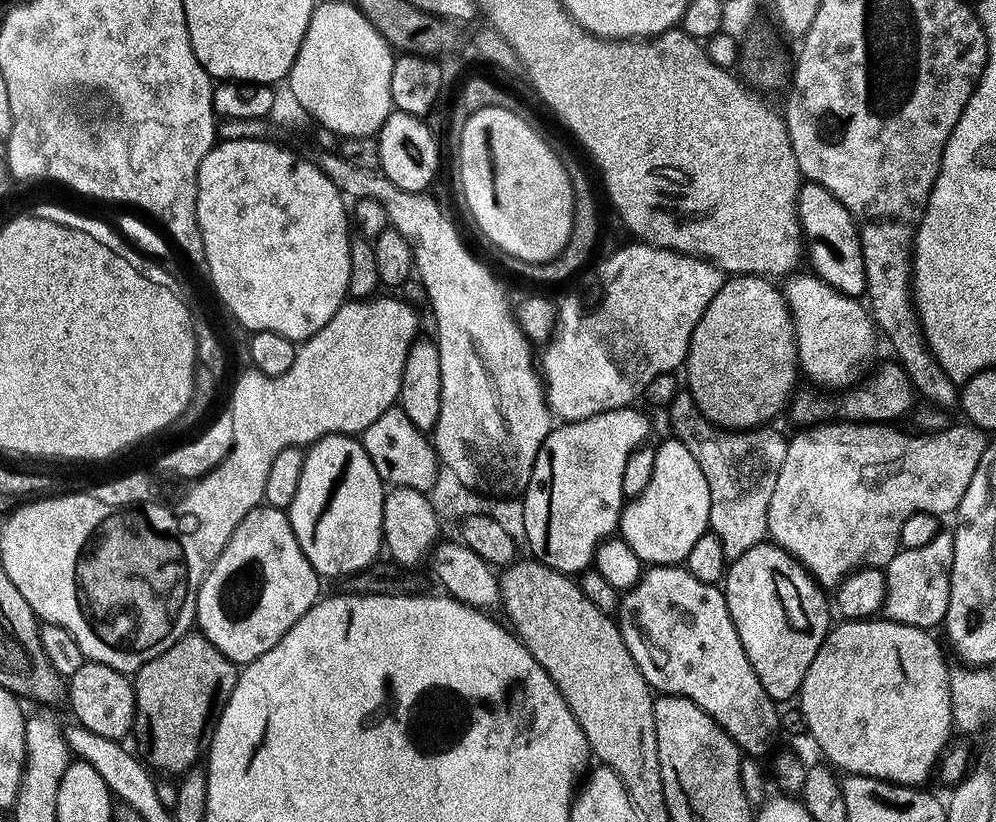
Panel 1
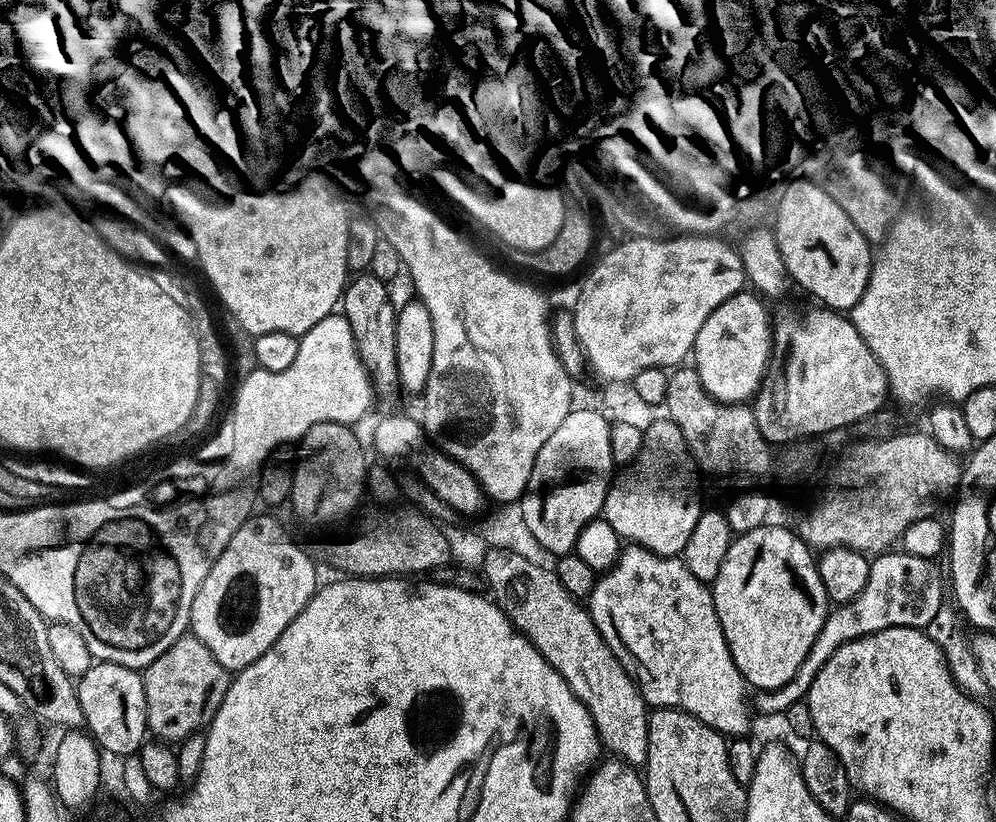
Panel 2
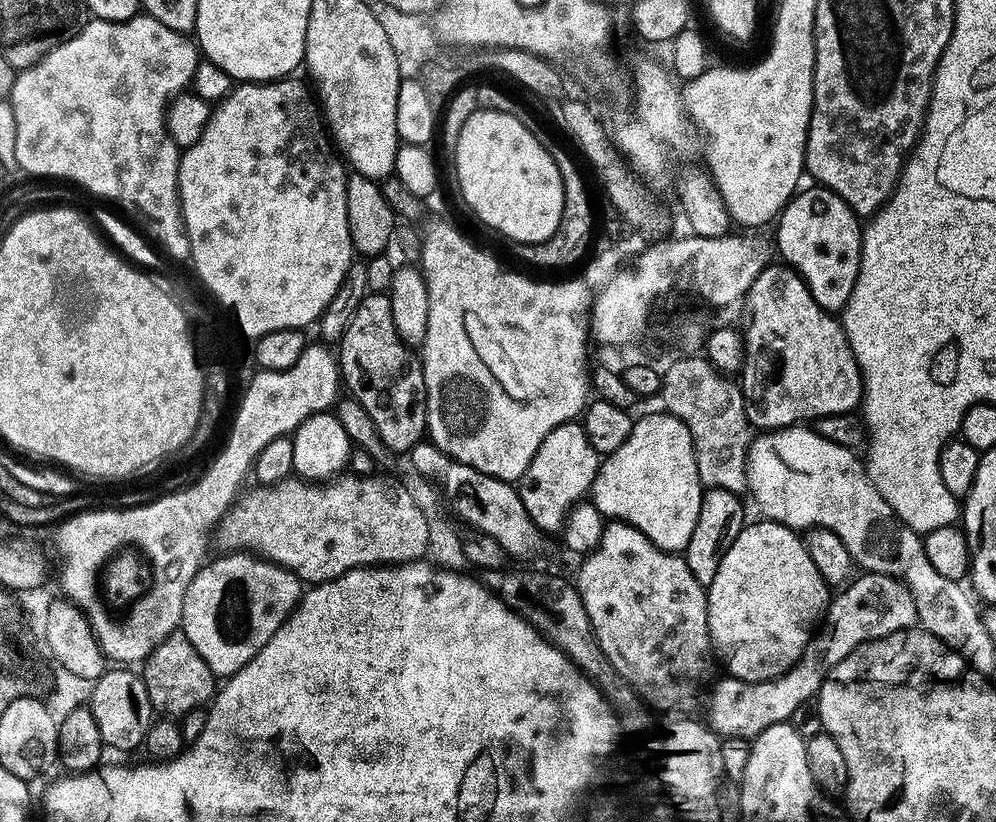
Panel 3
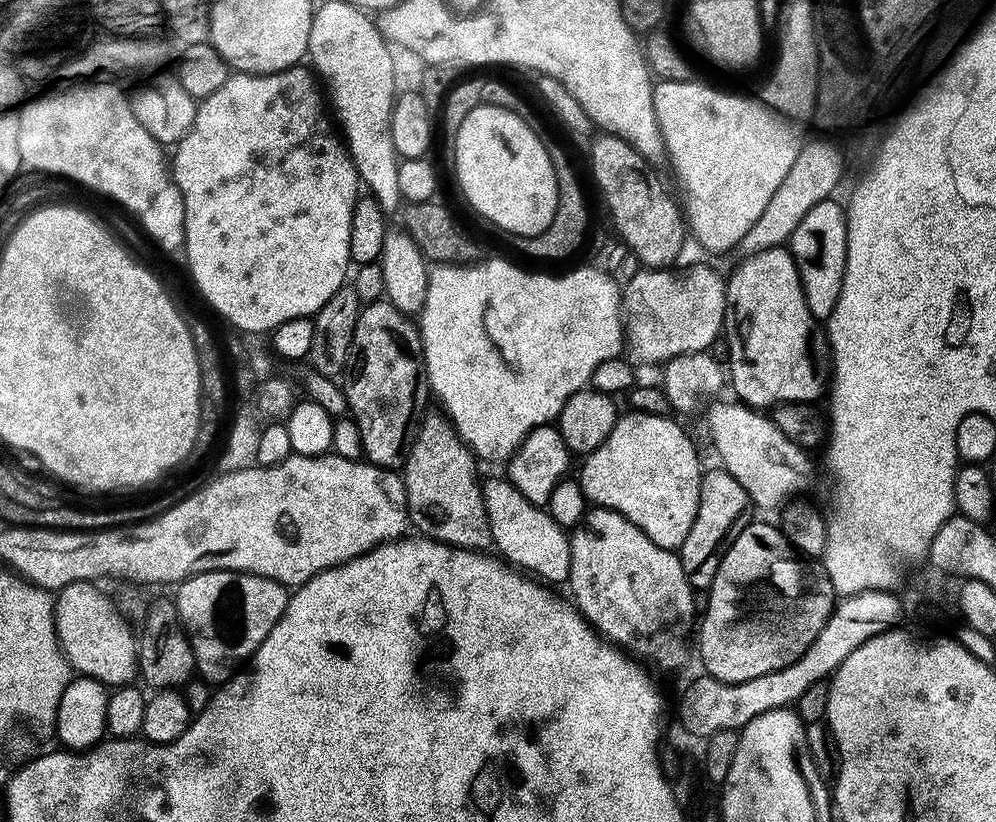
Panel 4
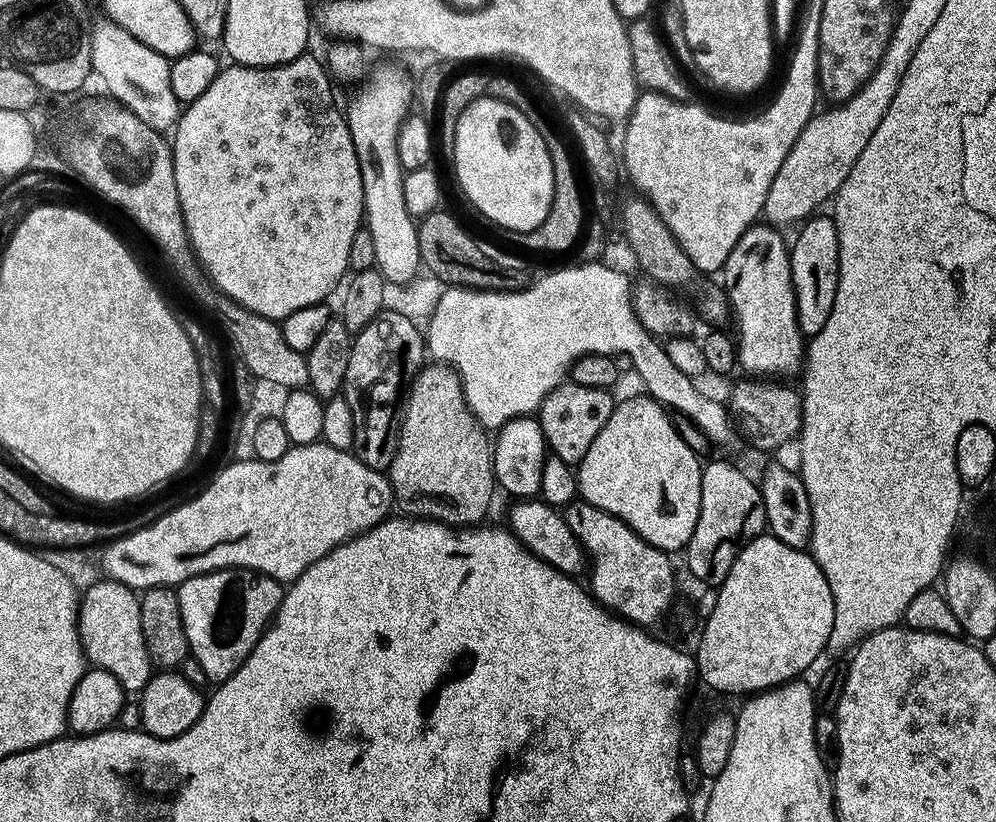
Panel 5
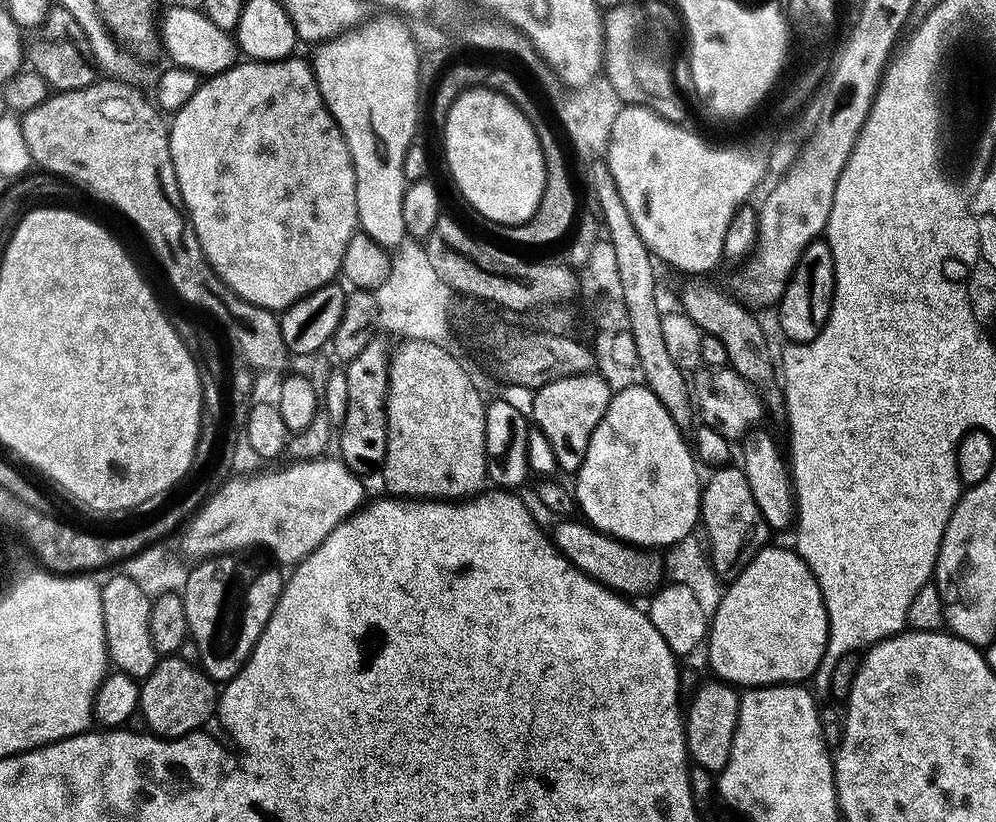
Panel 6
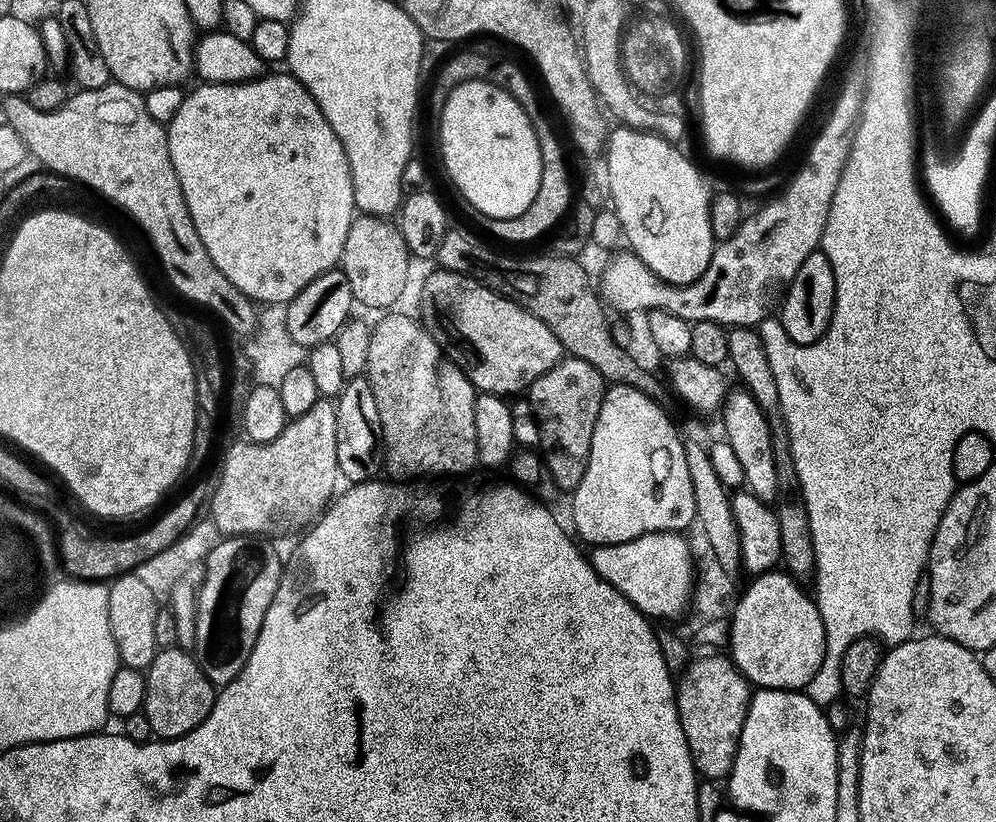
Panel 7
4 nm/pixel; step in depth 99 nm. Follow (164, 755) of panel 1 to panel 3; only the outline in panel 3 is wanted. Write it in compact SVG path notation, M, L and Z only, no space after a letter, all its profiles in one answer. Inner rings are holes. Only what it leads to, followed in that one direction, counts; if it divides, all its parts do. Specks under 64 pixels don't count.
M182 630L172 632L148 655L142 675L153 709L168 718L183 718L190 710L205 707L218 691L218 678L202 662L202 654L190 646L190 638Z

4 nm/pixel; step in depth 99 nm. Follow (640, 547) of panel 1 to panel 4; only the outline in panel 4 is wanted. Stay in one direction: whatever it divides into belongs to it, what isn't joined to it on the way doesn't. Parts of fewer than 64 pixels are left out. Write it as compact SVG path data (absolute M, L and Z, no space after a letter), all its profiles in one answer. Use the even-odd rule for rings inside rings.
M628 410L616 421L614 430L590 455L583 457L578 479L584 495L593 505L612 508L622 514L634 526L638 526L654 543L663 548L679 549L690 526L694 526L694 514L698 514L698 490L702 467L696 457L696 448L692 440L673 421L673 417Z

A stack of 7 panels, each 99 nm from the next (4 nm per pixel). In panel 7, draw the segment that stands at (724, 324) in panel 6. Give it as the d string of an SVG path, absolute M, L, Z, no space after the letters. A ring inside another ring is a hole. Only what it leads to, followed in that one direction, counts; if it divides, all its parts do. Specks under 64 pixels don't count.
M733 328L728 333L728 360L733 364L745 391L752 397L767 419L771 434L771 452L774 454L775 478L777 479L774 511L779 520L779 537L782 538L782 562L789 575L803 578L815 571L813 536L810 534L809 514L805 508L801 483L798 482L797 470L794 468L793 456L790 454L789 432L786 430L785 418L778 402L778 386L770 371L765 348L759 333L751 328Z

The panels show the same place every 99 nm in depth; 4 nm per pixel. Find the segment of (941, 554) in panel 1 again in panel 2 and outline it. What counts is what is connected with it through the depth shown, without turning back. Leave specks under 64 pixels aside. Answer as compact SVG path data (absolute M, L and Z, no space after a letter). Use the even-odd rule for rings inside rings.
M901 551L881 553L870 562L870 578L866 589L849 603L837 605L828 613L828 618L819 631L818 638L811 647L810 654L798 674L786 686L773 692L760 692L755 697L754 706L764 714L787 713L787 710L800 700L804 700L810 686L822 666L826 664L836 650L846 643L878 633L890 628L919 628L924 630L945 603L946 580L942 578L939 563L936 560L918 558Z

